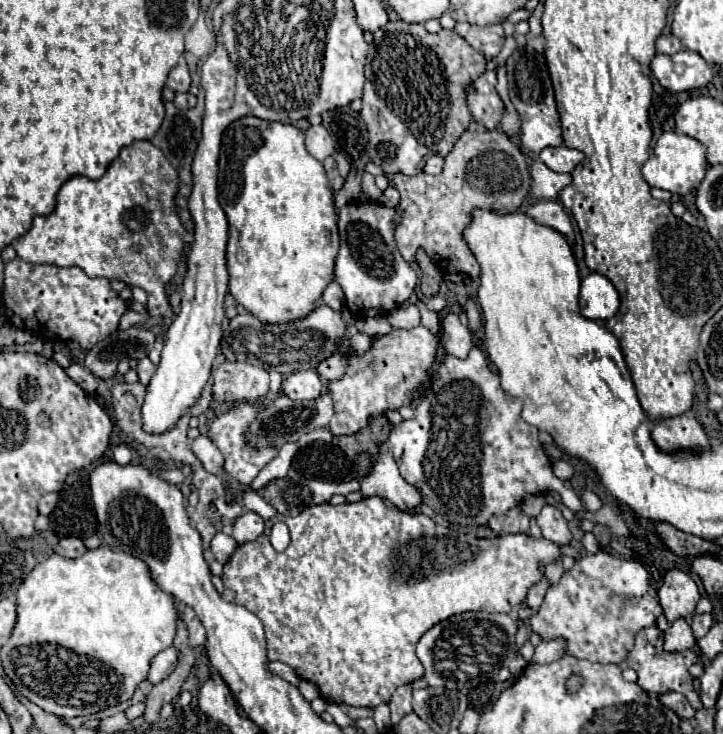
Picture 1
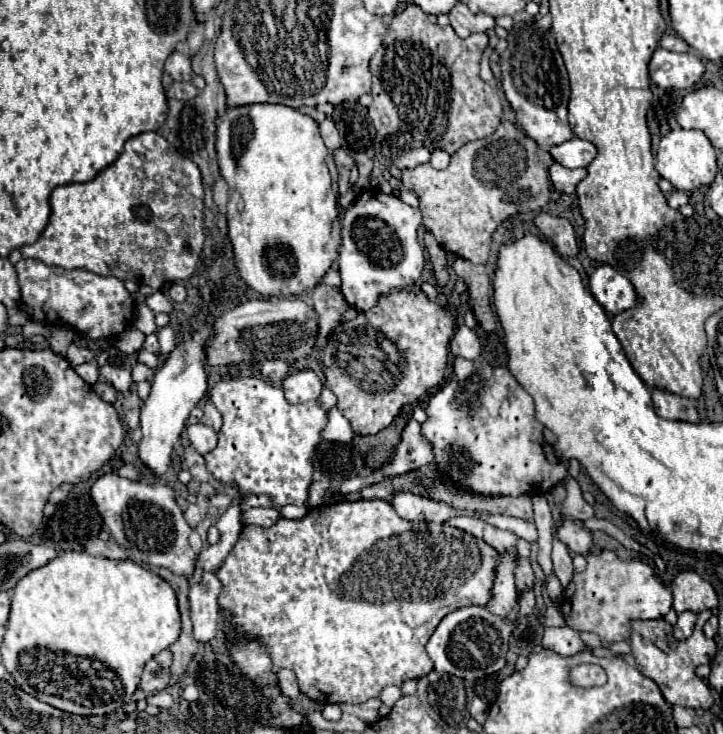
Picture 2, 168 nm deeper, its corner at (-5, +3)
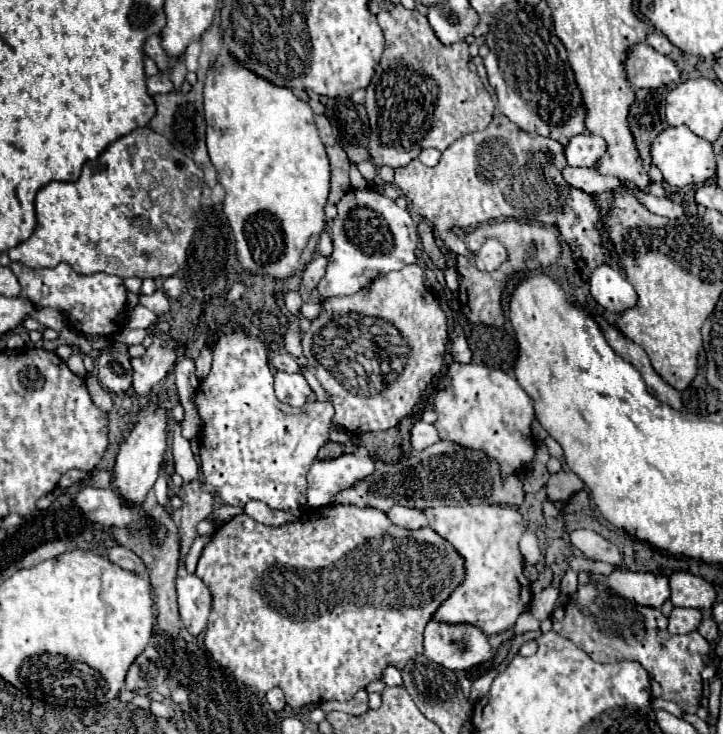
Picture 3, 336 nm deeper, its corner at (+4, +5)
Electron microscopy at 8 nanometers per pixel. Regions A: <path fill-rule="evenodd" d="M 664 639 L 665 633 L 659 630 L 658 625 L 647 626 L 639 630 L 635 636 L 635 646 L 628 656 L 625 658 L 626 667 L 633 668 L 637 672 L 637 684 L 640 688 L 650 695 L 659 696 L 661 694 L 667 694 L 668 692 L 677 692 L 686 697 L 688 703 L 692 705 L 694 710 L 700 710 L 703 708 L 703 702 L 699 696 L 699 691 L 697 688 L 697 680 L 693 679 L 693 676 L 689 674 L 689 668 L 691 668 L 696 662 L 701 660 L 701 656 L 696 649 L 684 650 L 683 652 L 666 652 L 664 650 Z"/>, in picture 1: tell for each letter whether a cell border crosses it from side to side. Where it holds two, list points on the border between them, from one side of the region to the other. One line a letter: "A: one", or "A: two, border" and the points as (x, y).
A: one

